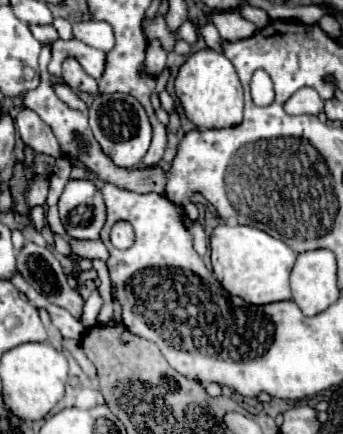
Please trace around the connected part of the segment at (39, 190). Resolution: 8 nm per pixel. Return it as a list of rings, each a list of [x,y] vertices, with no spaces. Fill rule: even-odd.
[[[36,176],[28,190],[28,206],[44,206],[48,196],[48,176]]]

